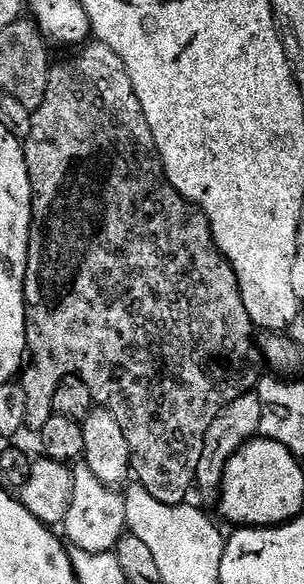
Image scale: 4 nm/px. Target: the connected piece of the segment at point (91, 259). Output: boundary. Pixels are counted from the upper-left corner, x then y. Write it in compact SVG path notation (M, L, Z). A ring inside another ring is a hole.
M97 40L83 45L75 54L78 55L67 62L55 61L51 65L48 92L44 92L44 104L40 104L40 108L33 111L32 132L28 132L24 140L32 196L30 247L26 265L28 365L20 374L24 396L28 399L26 425L31 431L34 429L34 432L40 432L44 424L48 424L50 417L55 414L52 396L56 396L60 380L75 374L80 380L84 380L84 384L88 384L88 392L92 392L95 403L101 409L112 412L112 416L116 416L116 421L120 423L120 428L124 428L137 485L148 488L148 492L152 492L152 496L156 496L160 504L181 506L189 499L186 497L189 496L190 489L195 489L196 468L200 468L204 436L208 428L212 428L212 420L216 420L216 416L220 416L220 412L228 408L232 400L251 393L257 387L260 377L258 369L263 369L264 359L256 338L254 342L256 327L248 316L248 308L244 308L244 296L240 296L236 272L230 267L230 261L220 252L205 212L184 196L180 196L176 188L172 188L162 167L162 161L158 159L152 128L148 128L148 120L140 108L140 100L136 100L136 88L132 88L132 80L128 80L128 68L124 68L124 60L120 60L120 56L112 52L112 48Z

